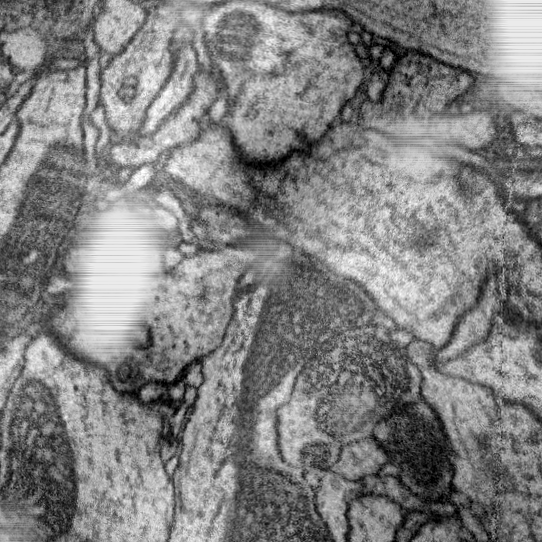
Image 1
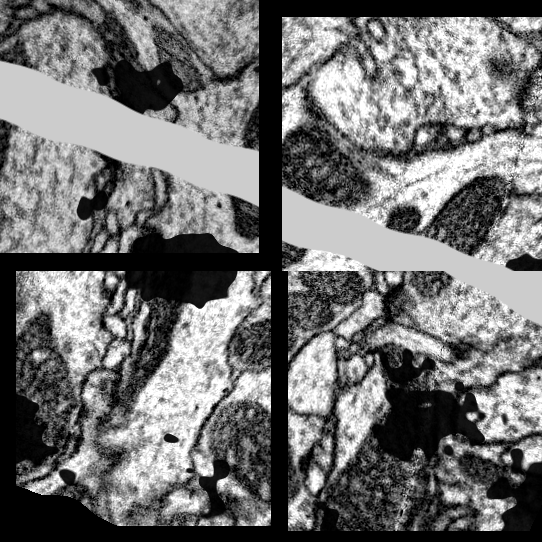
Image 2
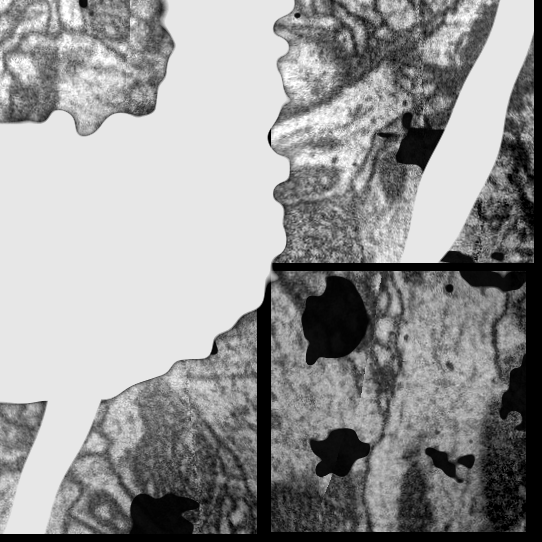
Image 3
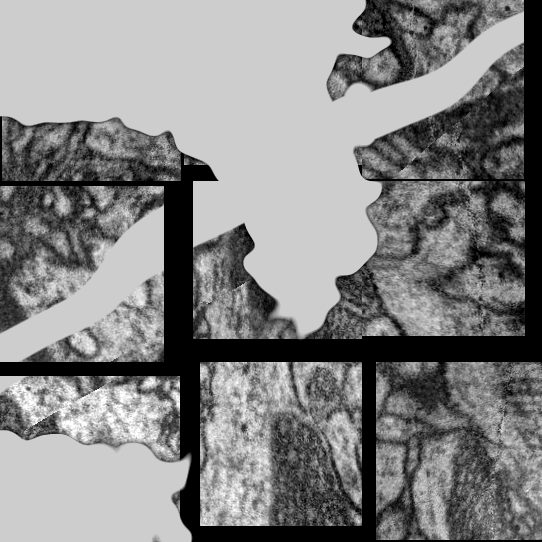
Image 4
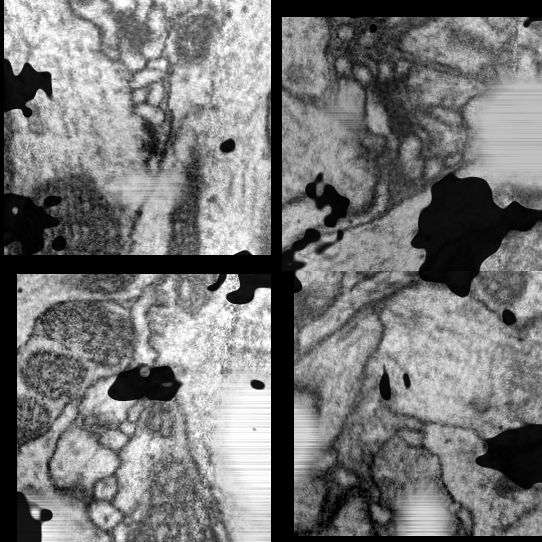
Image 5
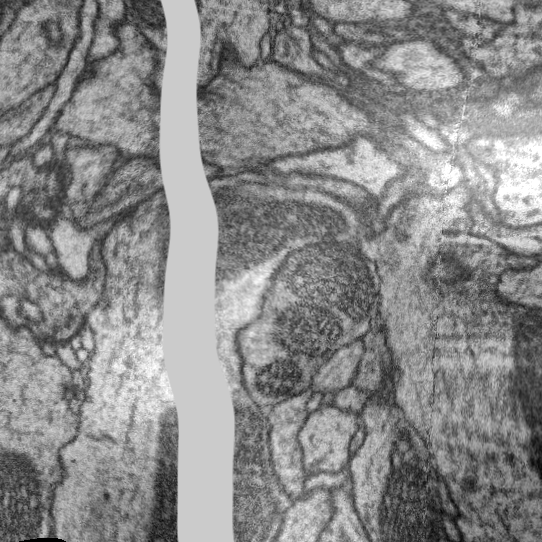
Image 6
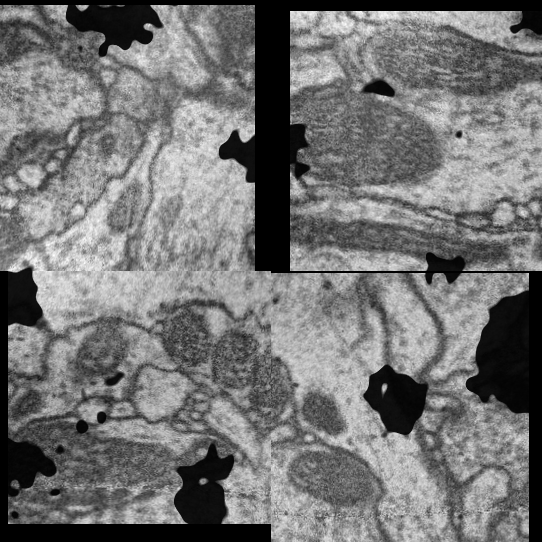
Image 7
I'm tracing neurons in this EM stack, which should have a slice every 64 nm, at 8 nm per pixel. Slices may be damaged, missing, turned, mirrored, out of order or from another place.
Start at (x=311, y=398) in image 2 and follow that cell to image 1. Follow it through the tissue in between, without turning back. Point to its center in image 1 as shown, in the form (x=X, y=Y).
(x=375, y=521)

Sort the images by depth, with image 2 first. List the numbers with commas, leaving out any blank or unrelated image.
2, 7, 5, 3, 6, 4, 1

